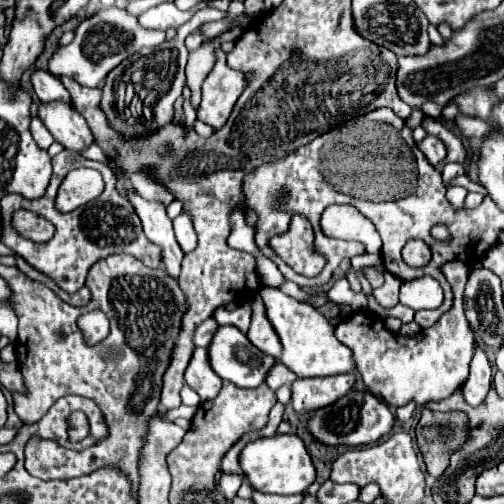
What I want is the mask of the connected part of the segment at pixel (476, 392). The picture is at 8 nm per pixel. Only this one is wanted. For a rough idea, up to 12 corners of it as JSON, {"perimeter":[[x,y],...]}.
{"perimeter":[[474,343],[464,399],[476,407],[492,383],[484,347]]}

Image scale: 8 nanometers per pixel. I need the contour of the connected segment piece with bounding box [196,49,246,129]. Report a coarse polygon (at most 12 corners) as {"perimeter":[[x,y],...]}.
{"perimeter":[[226,53],[202,83],[196,117],[222,127],[244,87]]}

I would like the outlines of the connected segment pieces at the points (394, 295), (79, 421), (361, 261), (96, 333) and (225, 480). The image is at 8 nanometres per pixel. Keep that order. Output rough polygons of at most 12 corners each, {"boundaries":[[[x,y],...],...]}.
{"boundaries":[[[386,277],[378,289],[378,303],[384,309],[398,305],[398,277]],[[80,411],[70,414],[68,431],[72,442],[89,432],[87,417]],[[363,253],[351,259],[355,269],[376,266],[382,262],[380,253]],[[102,311],[80,315],[78,327],[86,345],[106,339],[108,319]],[[221,470],[219,489],[228,501],[237,495],[243,477]]]}

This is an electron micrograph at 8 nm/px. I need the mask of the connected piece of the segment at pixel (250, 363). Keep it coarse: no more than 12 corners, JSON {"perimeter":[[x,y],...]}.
{"perimeter":[[218,327],[208,359],[216,375],[258,387],[274,357],[236,327]]}

